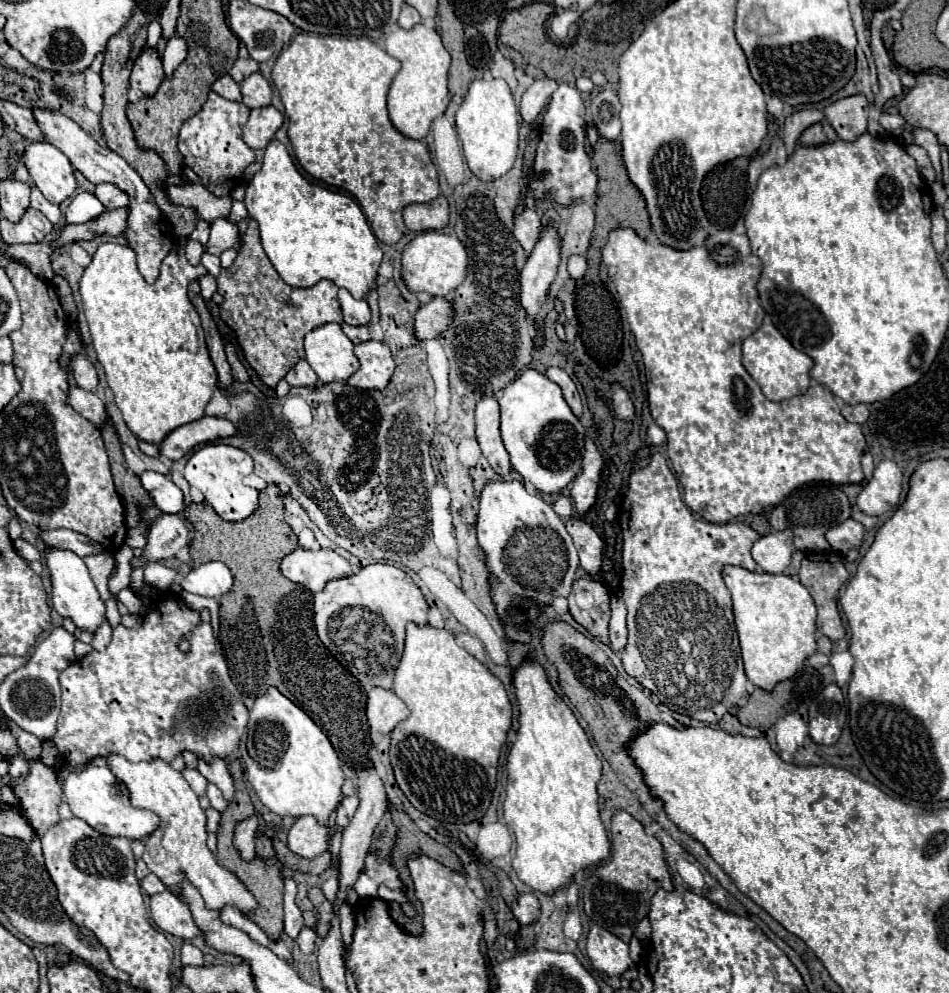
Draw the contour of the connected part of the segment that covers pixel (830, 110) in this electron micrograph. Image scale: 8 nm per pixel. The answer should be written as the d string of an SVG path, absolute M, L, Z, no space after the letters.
M862 93L838 99L824 109L824 115L840 139L854 141L856 137L866 133L868 99Z

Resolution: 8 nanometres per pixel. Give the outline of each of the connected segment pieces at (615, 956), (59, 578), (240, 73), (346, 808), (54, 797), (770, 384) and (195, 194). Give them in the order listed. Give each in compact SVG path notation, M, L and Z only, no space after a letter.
M592 923L588 933L588 945L586 953L594 965L594 969L606 973L606 975L622 975L626 969L634 965L634 961L628 955L628 945L620 941L610 931L604 931L604 927Z
M54 547L46 549L46 559L48 559L50 575L52 575L52 605L54 605L54 609L64 619L66 617L72 619L80 631L96 633L96 629L106 619L106 607L88 575L84 561L72 551L62 551L62 549L54 549Z
M236 59L236 63L234 63L234 67L230 69L230 77L236 81L236 83L242 83L242 79L244 77L248 77L248 75L252 75L252 73L256 73L258 71L258 63L254 61L254 59Z
M352 795L352 797L344 797L344 801L340 803L340 807L338 807L338 823L340 823L340 827L342 829L346 829L348 827L348 823L350 823L350 819L352 819L352 815L356 813L356 809L358 809L358 803L360 803L360 799L358 799L358 795Z
M28 761L30 775L20 783L20 811L32 825L38 837L46 833L50 825L60 821L58 805L62 801L62 787L56 781L52 767L46 767L40 761Z
M764 323L754 335L750 335L742 343L742 365L752 375L752 379L760 385L762 393L770 401L784 401L796 395L802 395L810 387L810 369L814 361L792 347L788 339L780 335L780 331L772 323Z
M186 183L182 187L176 187L176 185L166 187L166 191L168 191L172 203L184 205L184 207L194 207L198 211L198 215L208 223L214 223L216 219L226 219L230 215L232 197L214 197L202 185Z

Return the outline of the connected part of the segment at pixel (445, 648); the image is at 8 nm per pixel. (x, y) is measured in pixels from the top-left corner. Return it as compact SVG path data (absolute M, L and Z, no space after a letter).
M408 623L404 655L394 673L394 693L410 709L410 717L400 721L390 733L390 761L402 793L418 811L438 821L470 823L482 819L496 785L500 747L504 745L512 723L512 705L502 681L474 655L464 651L450 631Z

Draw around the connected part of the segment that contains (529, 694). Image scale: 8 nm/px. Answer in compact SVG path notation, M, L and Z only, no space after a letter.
M520 663L514 667L512 687L518 703L518 731L516 741L508 753L508 785L504 799L504 819L512 825L516 835L516 857L512 861L520 881L536 891L552 895L562 889L578 869L596 865L610 855L610 843L606 829L598 815L596 785L602 777L602 763L594 753L588 735L580 727L572 709L562 701L548 681L548 675L540 663Z

